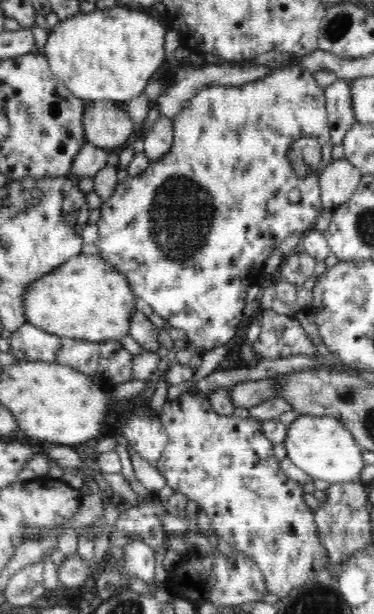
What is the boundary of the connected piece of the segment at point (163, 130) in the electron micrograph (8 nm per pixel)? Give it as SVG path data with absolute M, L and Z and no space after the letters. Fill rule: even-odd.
M159 115L156 123L143 136L144 152L149 162L159 160L173 144L173 120Z

